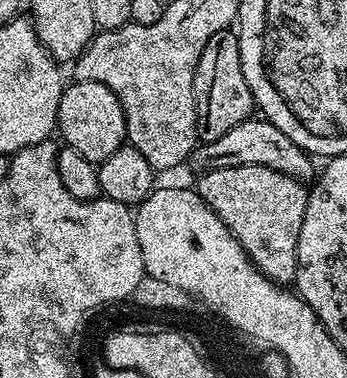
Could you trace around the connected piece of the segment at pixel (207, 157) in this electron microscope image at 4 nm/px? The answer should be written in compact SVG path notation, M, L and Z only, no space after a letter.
M249 119L238 123L238 127L230 127L230 131L226 131L226 135L222 135L222 139L197 144L196 148L192 150L190 165L193 165L196 171L238 167L239 165L261 165L270 167L270 171L282 171L296 181L308 183L314 177L312 161L313 158L305 153L302 147L298 147L298 143L294 143L289 137L282 135L282 131L278 131L278 127L274 127L263 119Z

